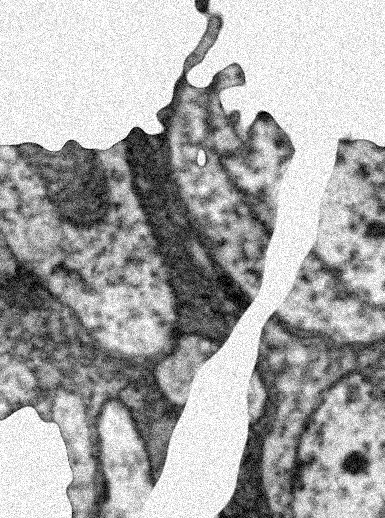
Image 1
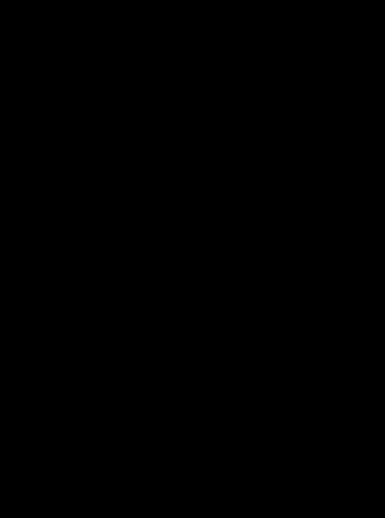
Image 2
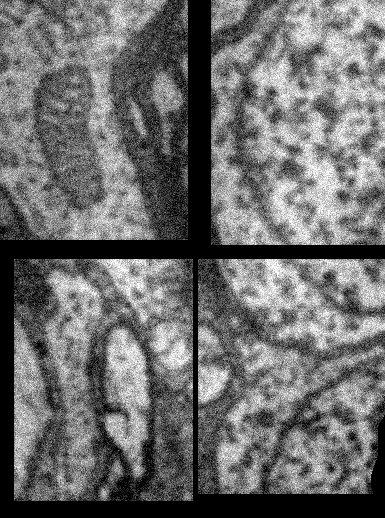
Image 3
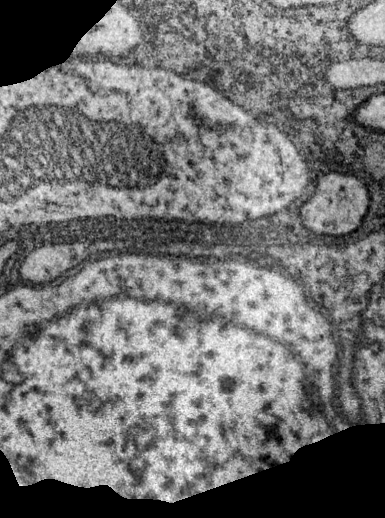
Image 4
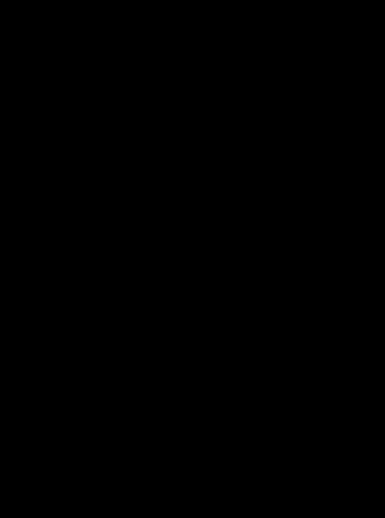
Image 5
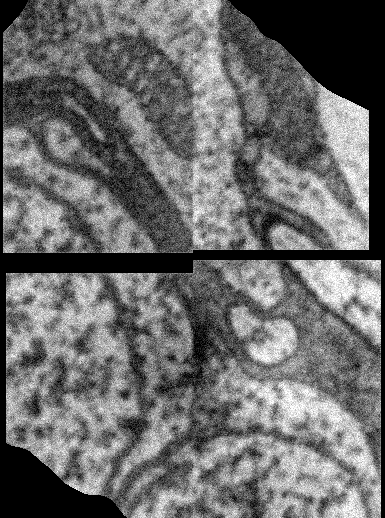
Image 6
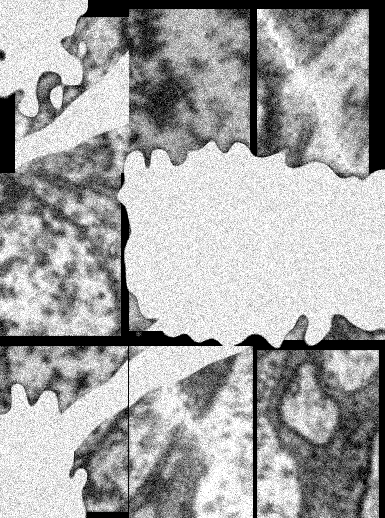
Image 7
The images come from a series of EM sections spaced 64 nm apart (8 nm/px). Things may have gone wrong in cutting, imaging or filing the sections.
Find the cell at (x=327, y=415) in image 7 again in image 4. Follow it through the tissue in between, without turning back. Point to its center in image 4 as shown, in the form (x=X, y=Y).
(x=338, y=207)

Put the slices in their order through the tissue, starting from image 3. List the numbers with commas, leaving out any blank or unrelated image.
3, 6, 7, 1, 4

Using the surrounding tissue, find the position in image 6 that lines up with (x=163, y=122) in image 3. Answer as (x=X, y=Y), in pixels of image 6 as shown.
(x=83, y=152)

